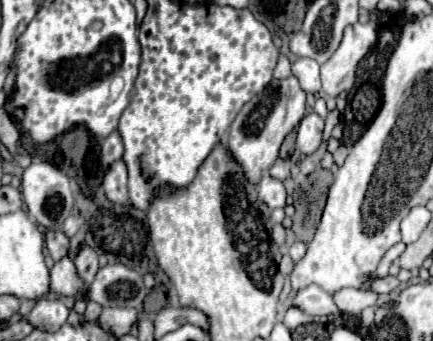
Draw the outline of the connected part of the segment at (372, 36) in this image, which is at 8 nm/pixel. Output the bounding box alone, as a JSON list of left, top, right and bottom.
[322,22,378,96]

